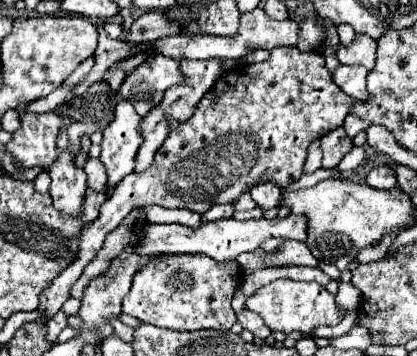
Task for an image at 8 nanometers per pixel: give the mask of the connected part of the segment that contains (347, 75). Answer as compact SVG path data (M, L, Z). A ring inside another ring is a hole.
M339 64L333 70L333 80L339 88L345 90L355 100L367 100L367 70L361 66L347 66Z

